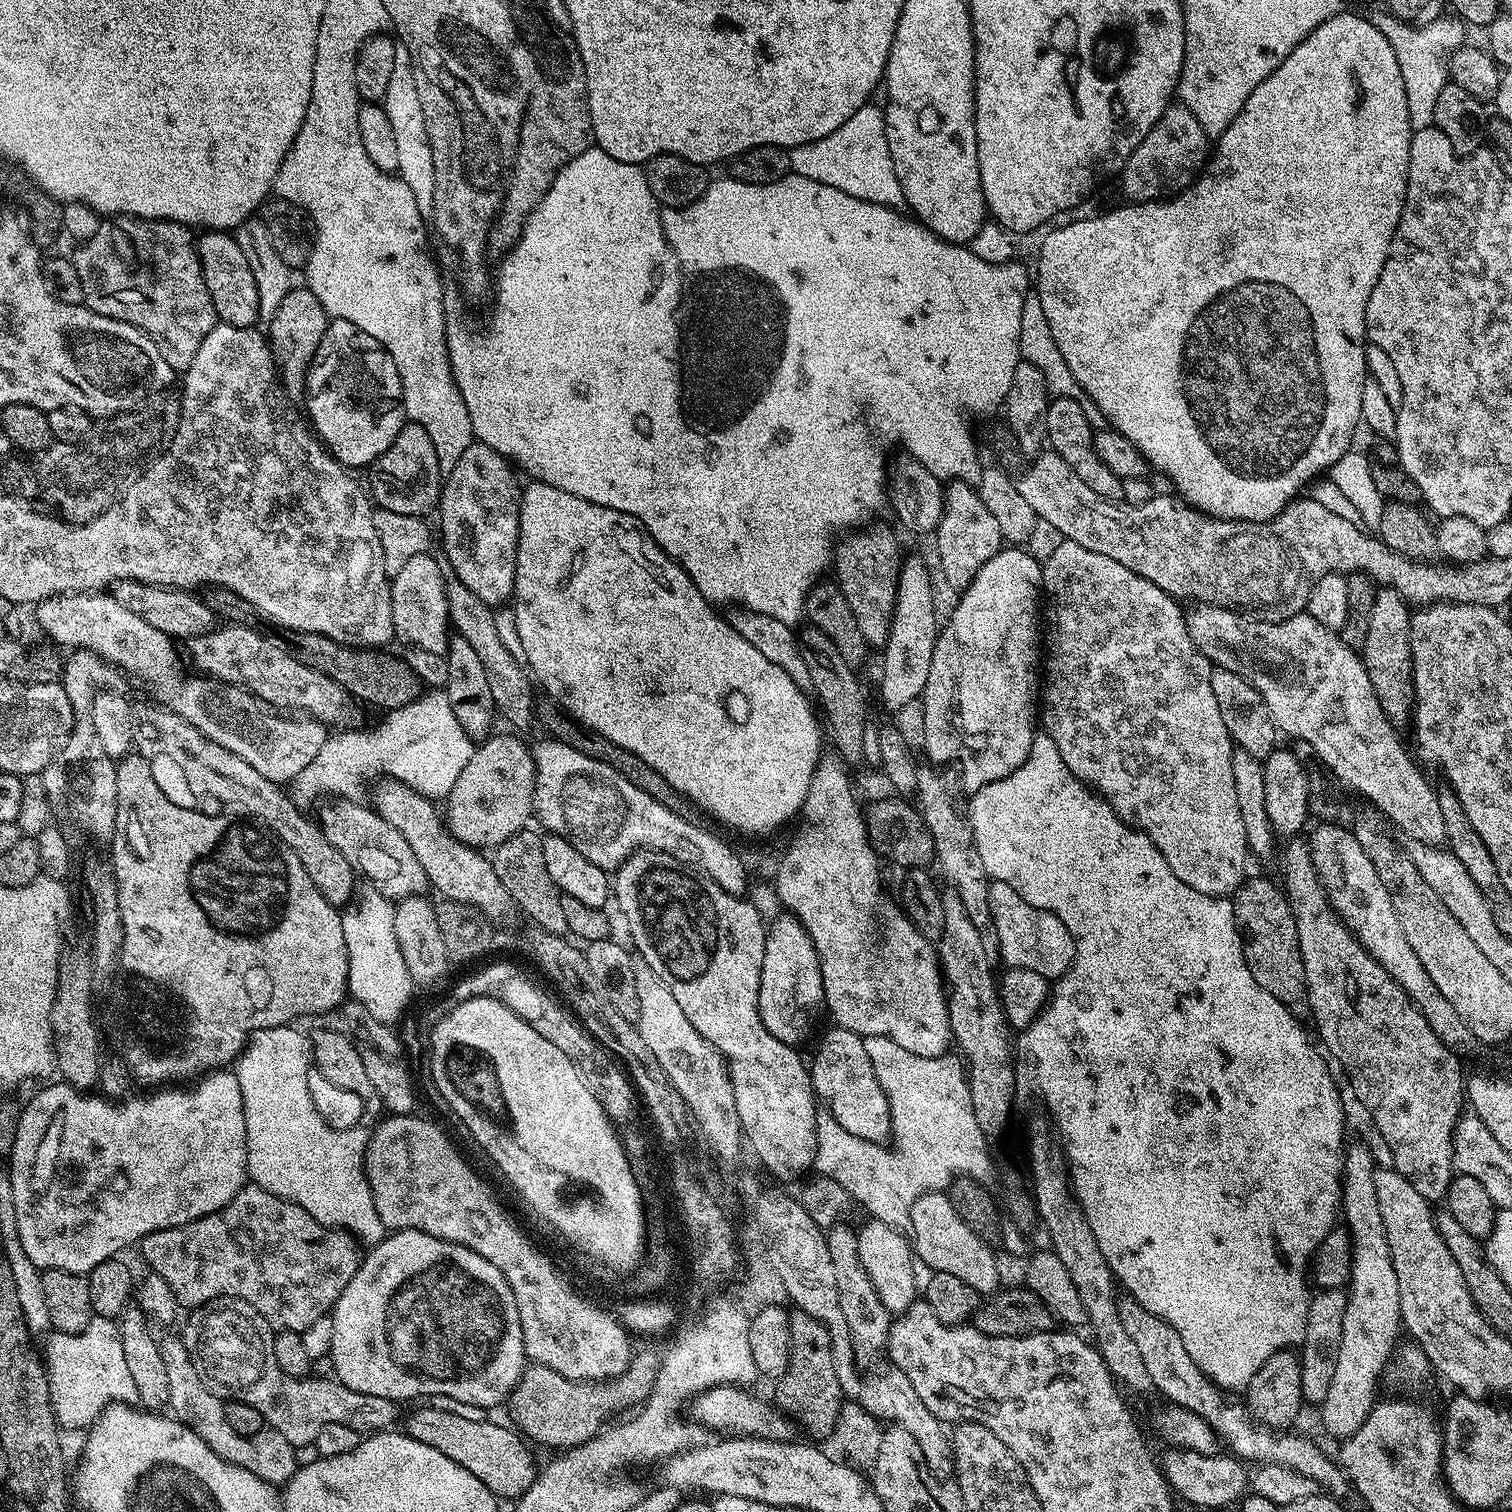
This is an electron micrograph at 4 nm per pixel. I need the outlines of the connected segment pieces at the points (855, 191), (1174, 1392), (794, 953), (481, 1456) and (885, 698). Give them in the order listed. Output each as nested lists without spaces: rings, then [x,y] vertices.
[[[870,103],[854,110],[854,114],[850,114],[834,134],[826,134],[826,138],[793,148],[788,157],[792,172],[802,178],[834,186],[854,198],[869,200],[871,204],[895,209],[904,204],[902,186],[898,182],[898,174],[894,174],[894,162],[884,133],[883,111]]]
[[[1131,1298],[1120,1300],[1120,1317],[1122,1327],[1126,1329],[1126,1334],[1130,1334],[1130,1339],[1134,1341],[1134,1346],[1142,1357],[1153,1389],[1166,1396],[1170,1400],[1168,1402],[1175,1407],[1184,1408],[1203,1418],[1237,1459],[1247,1463],[1254,1462],[1253,1464],[1284,1465],[1298,1470],[1333,1498],[1344,1498],[1350,1492],[1350,1481],[1343,1467],[1333,1457],[1332,1461],[1314,1441],[1298,1436],[1295,1432],[1278,1435],[1266,1427],[1259,1428],[1248,1415],[1245,1405],[1237,1402],[1232,1407],[1226,1403],[1223,1391],[1208,1376],[1202,1375],[1194,1358],[1186,1354],[1186,1346],[1182,1346],[1182,1338],[1178,1330],[1174,1330],[1174,1326],[1150,1314],[1137,1300]]]
[[[790,914],[769,923],[765,933],[762,975],[759,982],[759,1012],[763,1025],[774,1038],[793,1046],[806,1039],[824,1008],[824,987],[820,956],[814,950],[813,940]]]
[[[416,1408],[408,1417],[403,1417],[402,1428],[410,1438],[426,1442],[426,1446],[434,1446],[434,1450],[442,1450],[446,1458],[470,1470],[470,1474],[481,1480],[497,1498],[515,1501],[536,1481],[538,1464],[532,1461],[531,1454],[520,1442],[521,1437],[511,1427],[508,1429],[488,1420],[475,1420],[448,1408]]]
[[[905,559],[900,565],[896,605],[892,615],[892,626],[888,641],[884,643],[884,669],[880,672],[880,700],[888,712],[900,712],[908,708],[916,699],[925,695],[930,678],[930,658],[934,658],[934,646],[938,635],[936,624],[936,596],[932,593],[932,576],[928,568],[920,560]]]

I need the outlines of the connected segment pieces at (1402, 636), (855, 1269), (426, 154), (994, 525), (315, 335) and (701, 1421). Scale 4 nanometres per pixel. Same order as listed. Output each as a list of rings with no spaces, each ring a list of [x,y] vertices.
[[[1377,587],[1374,606],[1370,609],[1370,627],[1366,633],[1366,642],[1362,649],[1362,659],[1366,674],[1370,674],[1370,686],[1378,694],[1378,702],[1386,718],[1397,726],[1407,725],[1412,718],[1412,709],[1416,695],[1412,685],[1412,651],[1410,650],[1410,630],[1412,629],[1412,612],[1407,600],[1404,600],[1393,588]]]
[[[844,1222],[837,1223],[827,1229],[828,1249],[830,1250],[830,1262],[834,1262],[834,1279],[838,1281],[838,1306],[842,1306],[842,1316],[846,1318],[846,1326],[850,1330],[852,1350],[861,1361],[872,1360],[876,1355],[883,1353],[888,1347],[888,1335],[892,1329],[893,1313],[886,1310],[882,1298],[874,1290],[874,1282],[866,1274],[862,1262],[858,1258],[858,1232],[855,1227],[847,1228]]]
[[[397,46],[394,53],[394,71],[387,85],[382,107],[386,118],[390,118],[390,127],[394,129],[394,143],[398,149],[396,172],[406,182],[406,186],[410,186],[414,194],[414,202],[418,202],[420,213],[428,214],[431,213],[434,198],[434,166],[428,145],[426,122],[422,118],[422,101],[418,98],[418,85],[414,83],[410,54],[403,46]]]
[[[953,480],[944,489],[944,513],[934,533],[936,539],[936,556],[940,559],[940,572],[944,580],[955,590],[963,590],[998,554],[1002,547],[1002,537],[998,530],[998,521],[986,510],[986,502],[982,502],[979,491],[973,485]]]
[[[293,286],[278,305],[278,314],[267,321],[266,339],[272,350],[272,360],[276,363],[276,371],[284,391],[289,397],[303,397],[308,387],[308,368],[312,365],[314,354],[322,342],[322,334],[326,334],[330,323],[330,312],[324,304],[308,288]]]
[[[719,1384],[716,1388],[708,1388],[691,1401],[691,1419],[705,1429],[720,1432],[716,1434],[735,1434],[750,1436],[757,1440],[792,1440],[797,1425],[779,1408],[768,1404],[760,1396],[755,1396],[752,1390],[734,1384]]]

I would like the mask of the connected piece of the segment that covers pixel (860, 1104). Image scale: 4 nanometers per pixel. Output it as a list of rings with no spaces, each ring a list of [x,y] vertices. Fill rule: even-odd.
[[[835,1026],[824,1036],[810,1059],[812,1090],[821,1101],[824,1100],[832,1117],[850,1134],[863,1140],[872,1140],[883,1145],[892,1135],[892,1111],[890,1102],[870,1066],[866,1055],[864,1037],[856,1032]]]

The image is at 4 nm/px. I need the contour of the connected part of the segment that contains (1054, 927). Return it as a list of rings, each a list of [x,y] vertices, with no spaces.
[[[993,880],[990,883],[991,927],[996,933],[999,959],[1005,960],[1008,968],[1025,968],[1049,978],[1059,978],[1076,957],[1076,943],[1066,926],[1054,914],[1030,906],[1026,898],[1006,886],[1006,882]]]

